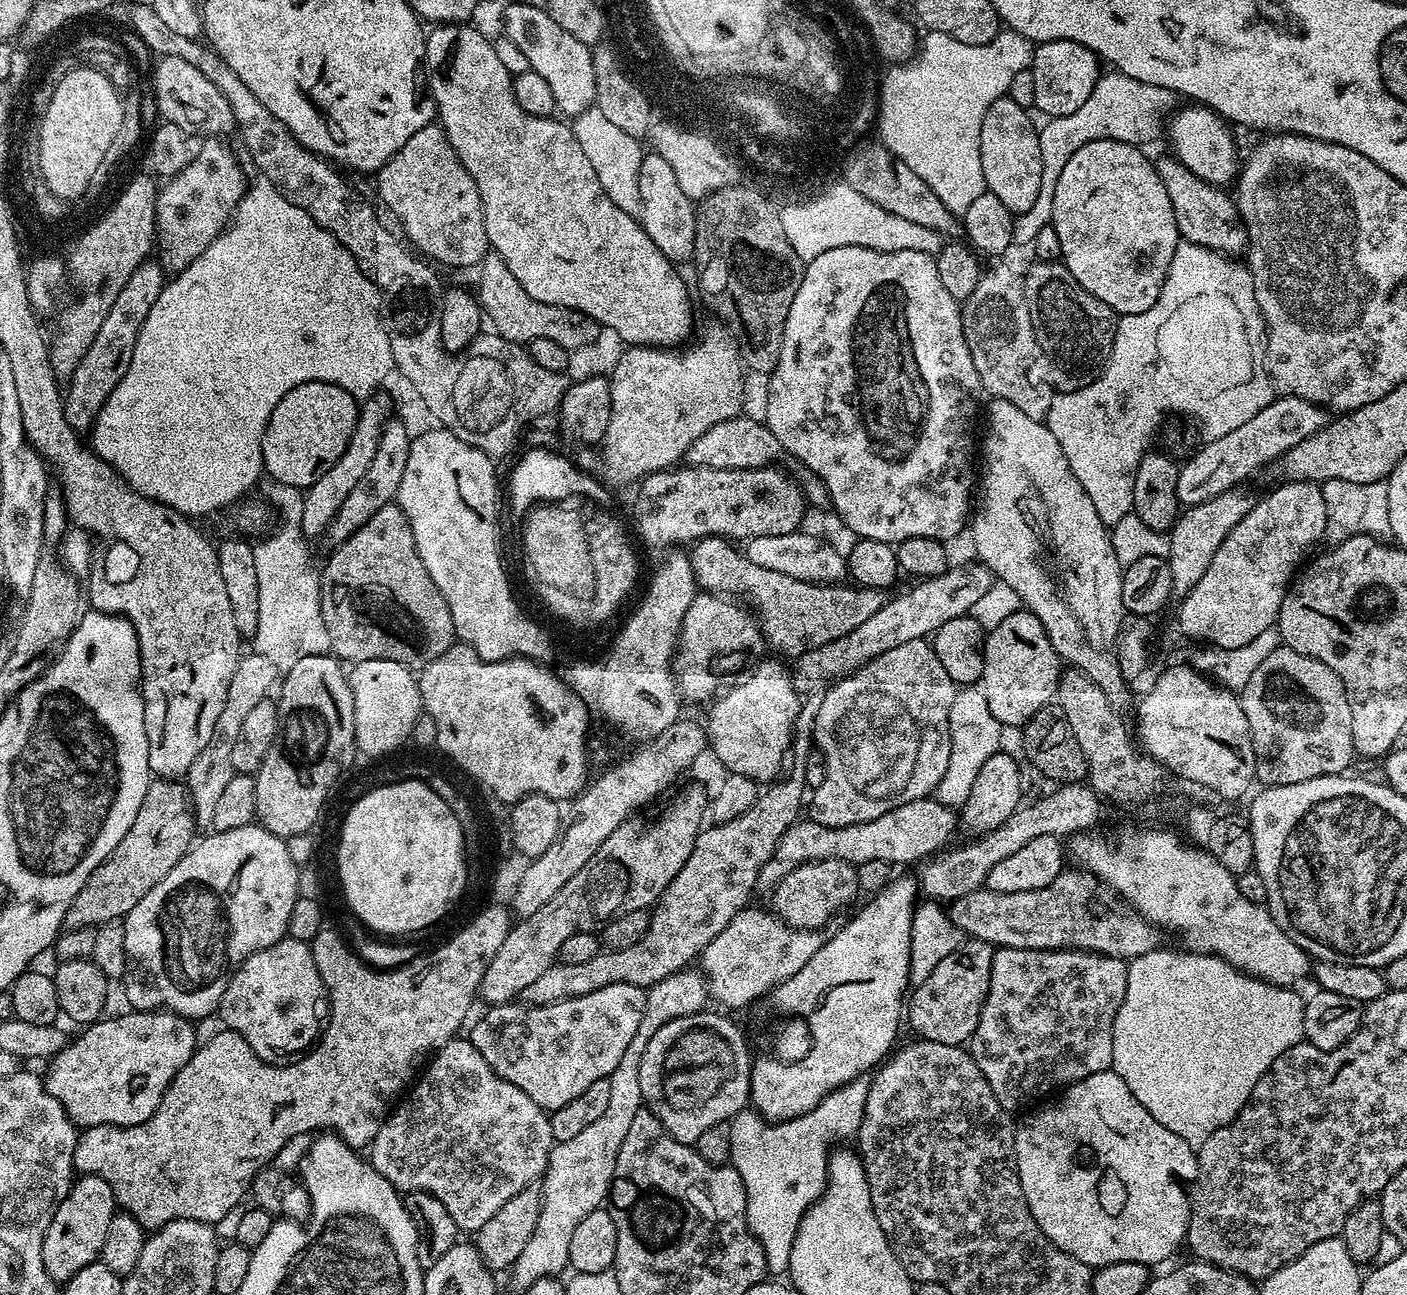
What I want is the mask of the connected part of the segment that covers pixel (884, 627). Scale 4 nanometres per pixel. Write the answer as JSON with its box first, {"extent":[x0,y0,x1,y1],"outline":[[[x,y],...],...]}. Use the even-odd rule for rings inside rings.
{"extent":[791,562,994,694],"outline":[[[975,562],[960,567],[949,567],[936,577],[921,579],[913,583],[909,592],[902,596],[894,596],[878,614],[862,626],[855,627],[842,638],[830,642],[826,646],[818,646],[809,652],[803,652],[795,661],[796,669],[791,669],[792,684],[801,694],[812,694],[817,691],[819,684],[827,685],[844,679],[857,672],[863,664],[868,664],[874,658],[886,654],[886,650],[894,650],[894,646],[902,646],[911,640],[923,640],[931,637],[950,618],[958,618],[971,613],[976,602],[994,585],[994,573],[985,564]]]}

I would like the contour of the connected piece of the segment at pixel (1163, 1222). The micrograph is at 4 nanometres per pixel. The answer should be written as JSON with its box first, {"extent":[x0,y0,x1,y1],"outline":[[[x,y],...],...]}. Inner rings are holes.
{"extent":[1016,1070,1198,1266],"outline":[[[1115,1070],[1090,1074],[1090,1078],[1082,1078],[1077,1084],[1068,1085],[1048,1103],[1040,1106],[1045,1106],[1045,1108],[1038,1109],[1033,1116],[1026,1117],[1022,1122],[1019,1121],[1016,1129],[1016,1169],[1022,1182],[1022,1190],[1026,1194],[1026,1202],[1030,1206],[1030,1214],[1034,1214],[1034,1222],[1038,1222],[1044,1237],[1054,1242],[1054,1246],[1066,1250],[1066,1254],[1078,1258],[1078,1262],[1089,1266],[1114,1262],[1138,1262],[1155,1266],[1163,1260],[1170,1259],[1175,1254],[1176,1247],[1179,1244],[1183,1245],[1188,1235],[1190,1192],[1187,1187],[1183,1188],[1180,1185],[1180,1180],[1195,1181],[1198,1169],[1196,1167],[1197,1153],[1193,1145],[1178,1138],[1174,1130],[1166,1130],[1166,1126],[1162,1126],[1162,1122],[1158,1122],[1158,1118],[1154,1118],[1154,1114],[1150,1114],[1150,1110],[1146,1110],[1146,1106],[1138,1102],[1138,1098],[1134,1098],[1130,1086],[1122,1082],[1122,1078]]]}

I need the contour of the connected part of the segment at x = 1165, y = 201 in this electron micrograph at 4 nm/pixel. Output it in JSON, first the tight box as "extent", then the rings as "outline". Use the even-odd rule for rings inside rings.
{"extent":[1050,140,1182,316],"outline":[[[1095,140],[1082,146],[1068,159],[1066,166],[1062,166],[1052,203],[1050,226],[1058,234],[1058,242],[1062,242],[1062,263],[1083,288],[1120,316],[1142,314],[1154,306],[1168,277],[1174,250],[1182,242],[1174,222],[1174,206],[1170,206],[1170,194],[1166,194],[1166,186],[1162,186],[1156,165],[1136,148],[1139,147],[1120,140]]]}

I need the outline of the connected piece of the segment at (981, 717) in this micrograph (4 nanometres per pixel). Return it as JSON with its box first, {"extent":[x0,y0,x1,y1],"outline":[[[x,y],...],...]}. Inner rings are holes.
{"extent":[934,698,1002,810],"outline":[[[957,698],[954,706],[950,706],[950,764],[946,766],[946,774],[942,782],[934,789],[935,799],[949,808],[956,810],[970,798],[970,790],[978,779],[978,770],[995,752],[1001,751],[1000,732],[1002,725],[990,714],[990,706],[983,698],[964,700]]]}

